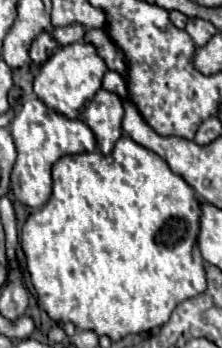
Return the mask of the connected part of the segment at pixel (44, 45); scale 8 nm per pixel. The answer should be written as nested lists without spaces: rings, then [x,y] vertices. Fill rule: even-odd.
[[[42,32],[34,42],[32,42],[32,48],[30,48],[30,58],[48,58],[54,50],[56,50],[56,42],[52,40],[52,36],[48,32]]]

